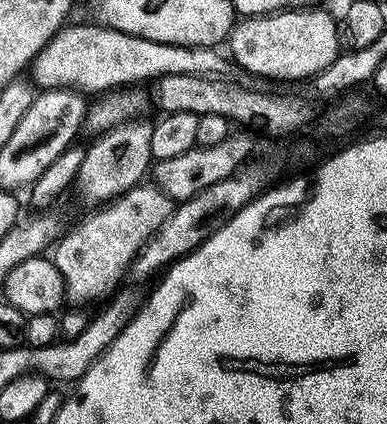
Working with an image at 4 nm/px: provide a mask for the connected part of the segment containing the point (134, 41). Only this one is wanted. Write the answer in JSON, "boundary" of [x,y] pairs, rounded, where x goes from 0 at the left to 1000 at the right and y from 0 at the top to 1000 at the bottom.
{"boundary":[[[183,54],[145,75],[129,101],[88,137],[80,186],[109,212],[196,210],[220,224],[261,224],[375,196],[364,191],[401,191],[426,177],[519,175],[581,182],[602,158],[594,142],[581,130],[579,134],[550,111],[406,101],[403,94],[307,75],[253,54]]]}

